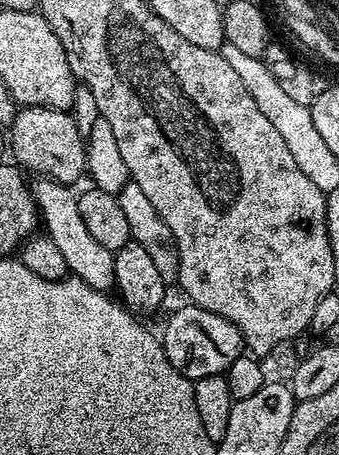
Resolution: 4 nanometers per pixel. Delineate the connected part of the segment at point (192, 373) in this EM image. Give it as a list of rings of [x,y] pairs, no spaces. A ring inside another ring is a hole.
[[[184,306],[166,321],[165,332],[160,332],[159,335],[163,349],[167,353],[167,361],[171,361],[171,365],[175,365],[175,369],[183,377],[194,381],[212,375],[224,375],[226,369],[231,365],[231,361],[238,359],[246,350],[239,329],[235,329],[235,325],[231,325],[231,321],[227,321],[227,317],[219,317],[219,313],[207,313],[207,309],[202,307]]]

